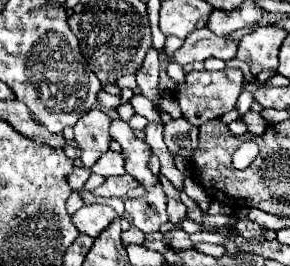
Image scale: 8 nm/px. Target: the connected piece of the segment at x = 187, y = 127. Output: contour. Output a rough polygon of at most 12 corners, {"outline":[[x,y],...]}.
{"outline":[[186,118],[164,126],[172,154],[192,158],[198,128]]}

